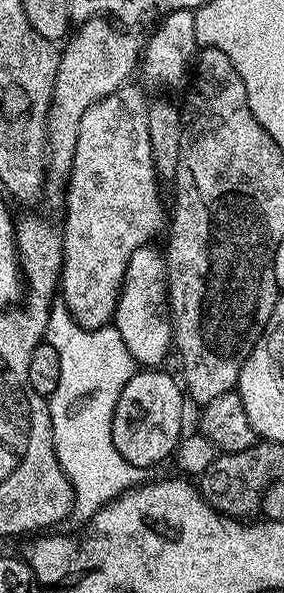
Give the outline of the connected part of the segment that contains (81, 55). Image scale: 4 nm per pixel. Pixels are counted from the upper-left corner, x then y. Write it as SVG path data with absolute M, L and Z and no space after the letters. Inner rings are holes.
M108 17L87 20L80 23L76 30L60 51L53 102L46 117L45 145L49 186L64 187L68 183L75 160L75 140L79 136L79 120L83 120L83 112L87 112L91 104L106 98L108 94L114 94L118 88L126 85L130 81L129 73L138 69L143 57L143 38L140 38L137 32L118 28Z

